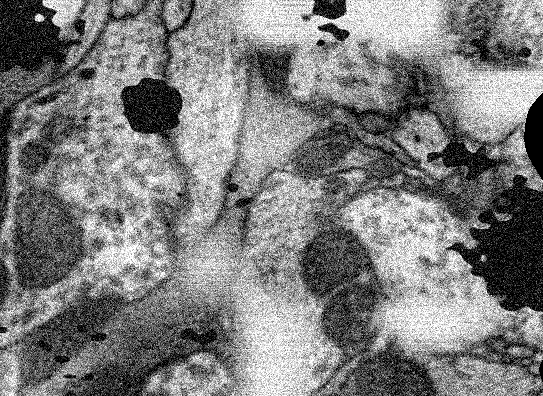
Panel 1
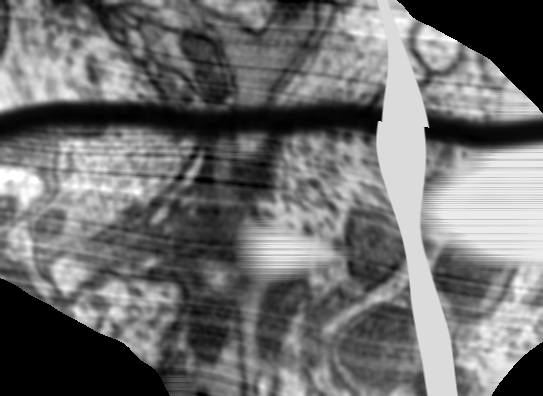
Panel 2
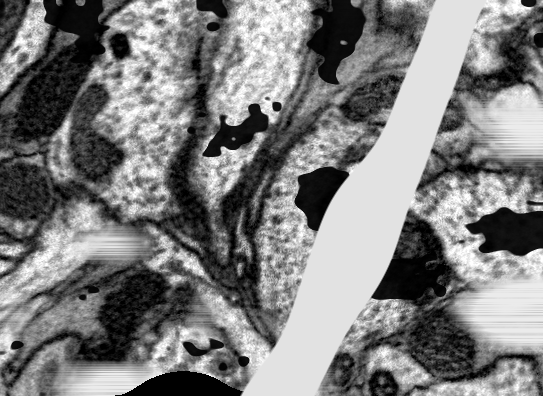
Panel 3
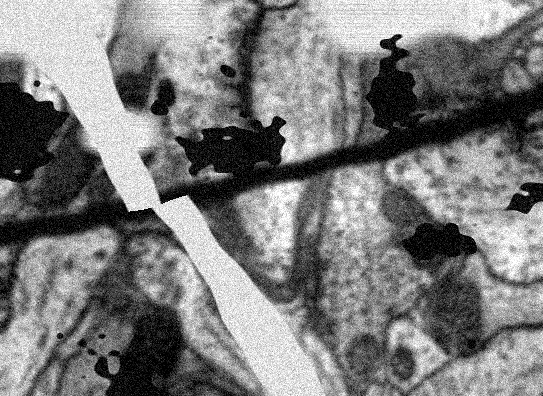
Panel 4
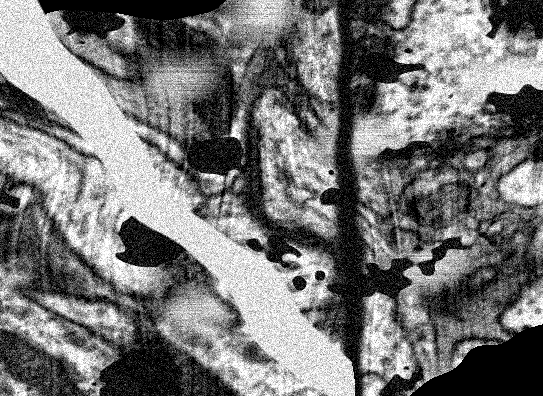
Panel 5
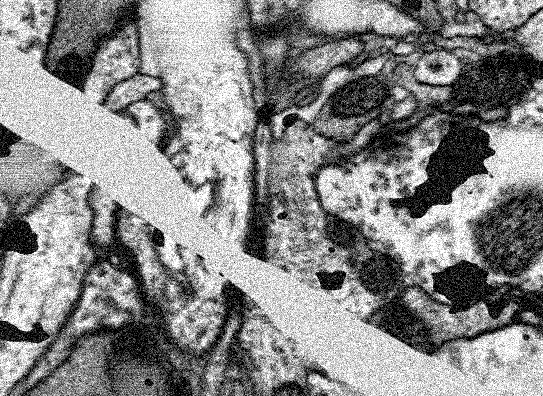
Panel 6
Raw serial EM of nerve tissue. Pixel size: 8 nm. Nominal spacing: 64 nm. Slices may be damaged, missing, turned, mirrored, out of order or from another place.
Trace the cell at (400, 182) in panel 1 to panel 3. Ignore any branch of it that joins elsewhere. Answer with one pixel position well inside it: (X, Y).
(479, 153)

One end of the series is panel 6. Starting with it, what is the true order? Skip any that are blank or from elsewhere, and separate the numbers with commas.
6, 5, 4, 3, 2, 1

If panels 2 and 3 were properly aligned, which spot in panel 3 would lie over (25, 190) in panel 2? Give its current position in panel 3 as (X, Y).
(386, 365)

